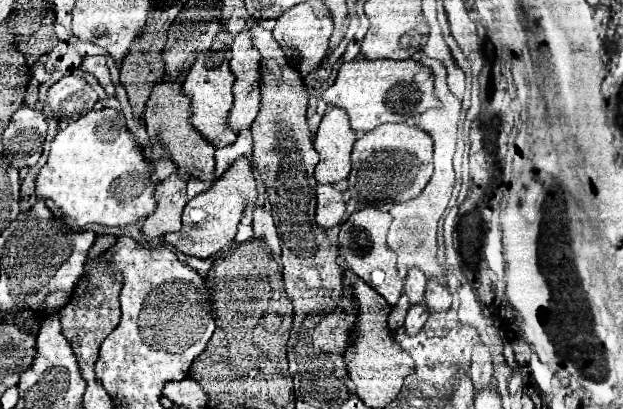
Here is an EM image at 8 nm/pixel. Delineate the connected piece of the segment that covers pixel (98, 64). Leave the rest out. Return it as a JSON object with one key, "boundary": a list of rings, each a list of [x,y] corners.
{"boundary":[[[102,55],[100,57],[88,57],[88,59],[82,61],[80,69],[94,75],[96,81],[102,85],[102,89],[106,91],[106,95],[114,97],[114,85],[110,81],[110,71],[106,67],[106,57],[102,57]]]}

